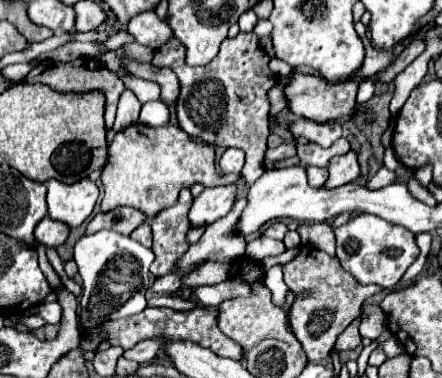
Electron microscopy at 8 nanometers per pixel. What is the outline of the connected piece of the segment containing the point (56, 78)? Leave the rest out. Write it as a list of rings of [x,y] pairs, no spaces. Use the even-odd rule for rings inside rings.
[[[81,57],[77,61],[71,61],[71,63],[59,63],[59,61],[43,61],[39,63],[25,79],[27,83],[45,83],[49,85],[51,89],[55,91],[61,91],[61,93],[69,93],[69,91],[75,91],[75,93],[85,93],[85,91],[93,91],[93,89],[101,89],[105,91],[105,97],[107,97],[107,109],[105,109],[105,123],[107,123],[107,129],[111,129],[113,125],[113,119],[115,119],[115,111],[117,111],[117,101],[125,89],[123,81],[119,77],[115,77],[109,69],[105,69],[105,65],[101,65],[97,59],[91,59],[91,57]]]

